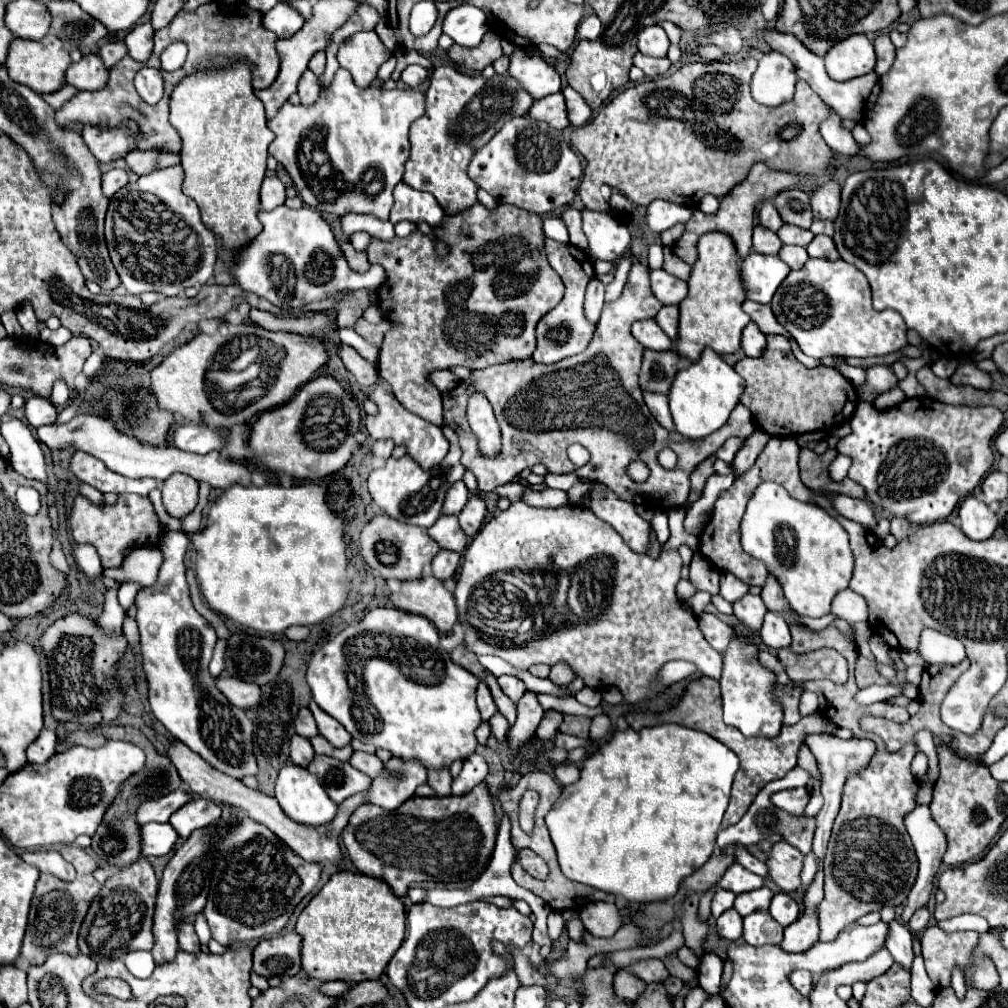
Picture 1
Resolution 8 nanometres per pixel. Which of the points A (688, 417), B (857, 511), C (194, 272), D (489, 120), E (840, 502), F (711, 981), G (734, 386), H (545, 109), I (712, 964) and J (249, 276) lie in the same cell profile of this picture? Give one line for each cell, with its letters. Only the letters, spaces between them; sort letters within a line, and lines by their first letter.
A G
B E
C
D
F I
H
J

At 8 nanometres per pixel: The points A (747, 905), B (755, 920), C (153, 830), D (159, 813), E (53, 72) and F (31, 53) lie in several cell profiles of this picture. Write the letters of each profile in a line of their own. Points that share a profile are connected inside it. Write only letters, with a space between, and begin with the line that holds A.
A
B
C
D
E F

